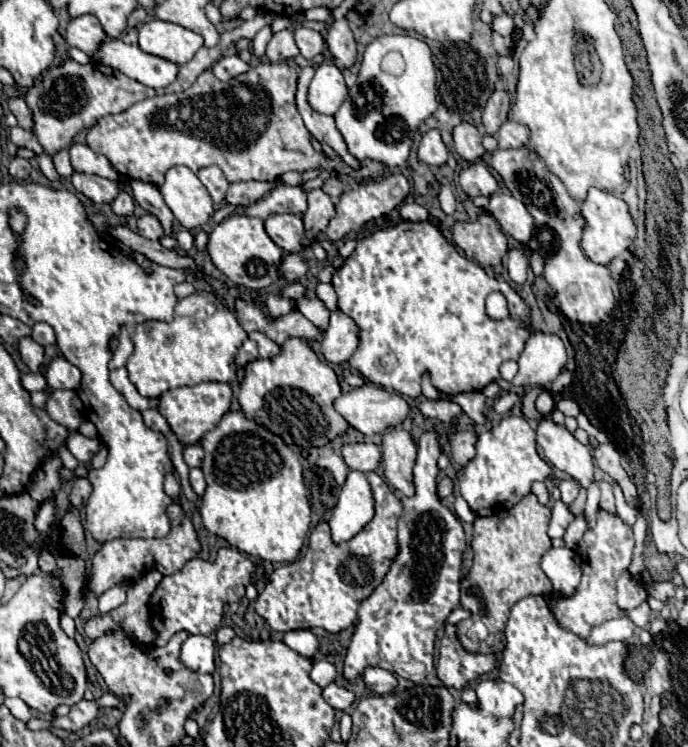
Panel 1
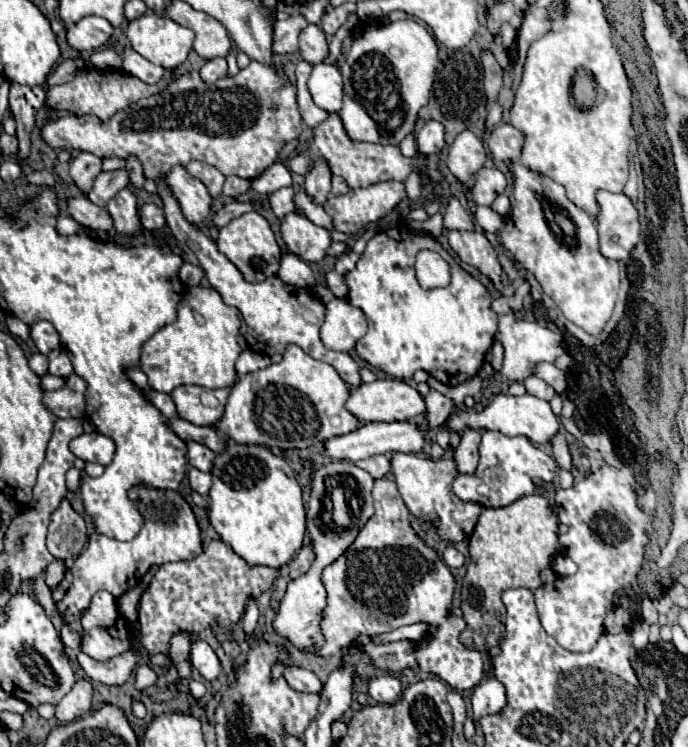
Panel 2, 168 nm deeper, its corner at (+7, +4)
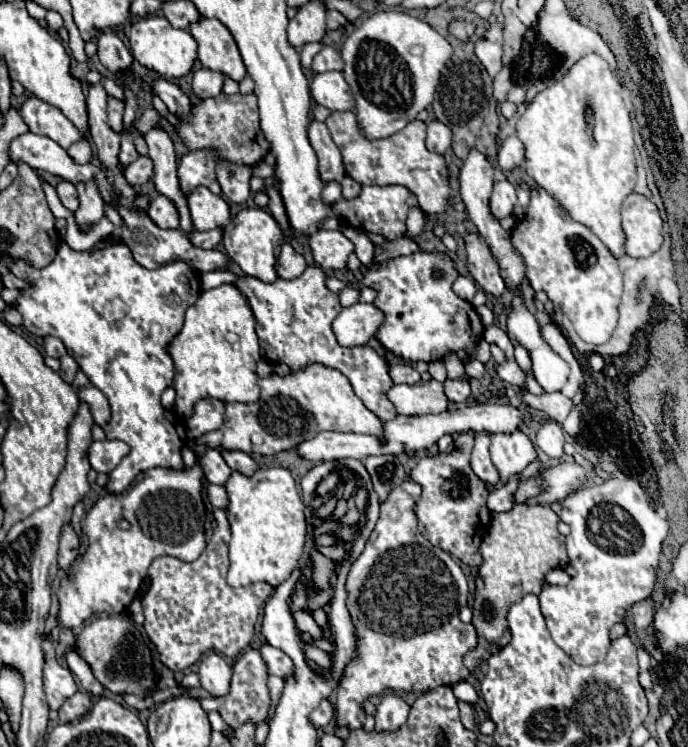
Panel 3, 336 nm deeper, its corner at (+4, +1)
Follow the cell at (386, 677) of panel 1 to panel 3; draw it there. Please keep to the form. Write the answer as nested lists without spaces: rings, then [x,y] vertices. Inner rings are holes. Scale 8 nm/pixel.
[[[394,692],[382,694],[376,706],[376,730],[398,730],[408,718],[410,706]]]

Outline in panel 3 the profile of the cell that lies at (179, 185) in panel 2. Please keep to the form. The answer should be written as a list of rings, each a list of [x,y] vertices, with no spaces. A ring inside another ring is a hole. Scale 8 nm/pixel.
[[[204,186],[188,194],[188,208],[196,230],[212,230],[216,226],[230,224],[230,210],[226,200],[222,196],[212,194]]]

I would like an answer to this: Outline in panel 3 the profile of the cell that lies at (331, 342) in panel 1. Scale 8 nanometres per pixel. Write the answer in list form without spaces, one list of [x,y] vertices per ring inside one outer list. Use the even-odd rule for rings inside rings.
[[[354,304],[344,308],[332,322],[334,336],[340,346],[364,346],[378,326],[384,322],[384,314],[372,304]]]

